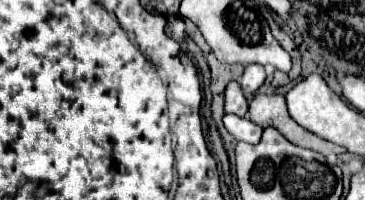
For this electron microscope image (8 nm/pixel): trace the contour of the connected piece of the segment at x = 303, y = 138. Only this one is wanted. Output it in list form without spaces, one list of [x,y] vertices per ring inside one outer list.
[[[255,95],[255,99],[249,103],[249,119],[261,127],[275,127],[293,145],[299,145],[323,155],[345,153],[343,147],[329,143],[313,135],[311,131],[303,129],[301,125],[297,125],[287,113],[283,95]]]

